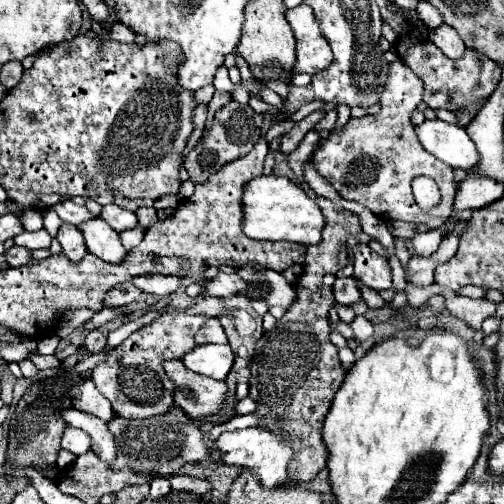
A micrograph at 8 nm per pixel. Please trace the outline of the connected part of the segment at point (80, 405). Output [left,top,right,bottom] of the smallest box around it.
[68,378,114,422]

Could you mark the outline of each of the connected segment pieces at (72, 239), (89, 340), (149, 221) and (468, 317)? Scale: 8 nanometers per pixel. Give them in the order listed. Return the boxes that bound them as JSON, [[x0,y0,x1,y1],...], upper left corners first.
[[56,224,88,262],[84,330,106,354],[136,208,158,228],[446,296,496,330]]

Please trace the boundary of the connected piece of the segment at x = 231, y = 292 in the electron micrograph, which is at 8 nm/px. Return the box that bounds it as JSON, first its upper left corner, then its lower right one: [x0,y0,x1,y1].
[204,272,248,298]

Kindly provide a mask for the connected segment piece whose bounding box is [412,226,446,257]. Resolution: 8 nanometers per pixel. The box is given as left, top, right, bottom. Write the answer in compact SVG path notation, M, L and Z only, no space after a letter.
M446 226L438 228L438 230L430 230L430 232L416 234L416 236L412 238L413 254L428 257L437 251L444 228L446 228Z

